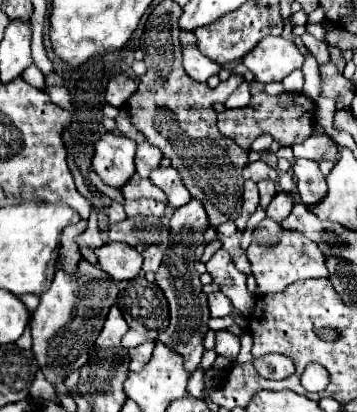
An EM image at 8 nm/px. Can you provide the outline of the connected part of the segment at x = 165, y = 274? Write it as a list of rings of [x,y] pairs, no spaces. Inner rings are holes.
[[[191,200],[185,206],[177,208],[169,220],[171,228],[171,246],[163,254],[163,262],[159,270],[155,272],[155,282],[165,292],[165,298],[169,302],[169,326],[165,332],[159,334],[159,342],[165,346],[171,346],[173,352],[183,356],[183,368],[193,374],[201,362],[203,356],[203,338],[207,334],[207,320],[209,320],[209,308],[207,308],[207,296],[203,294],[203,284],[199,280],[199,272],[195,270],[195,248],[203,242],[203,234],[209,228],[207,212],[203,210],[203,204],[199,200]]]

